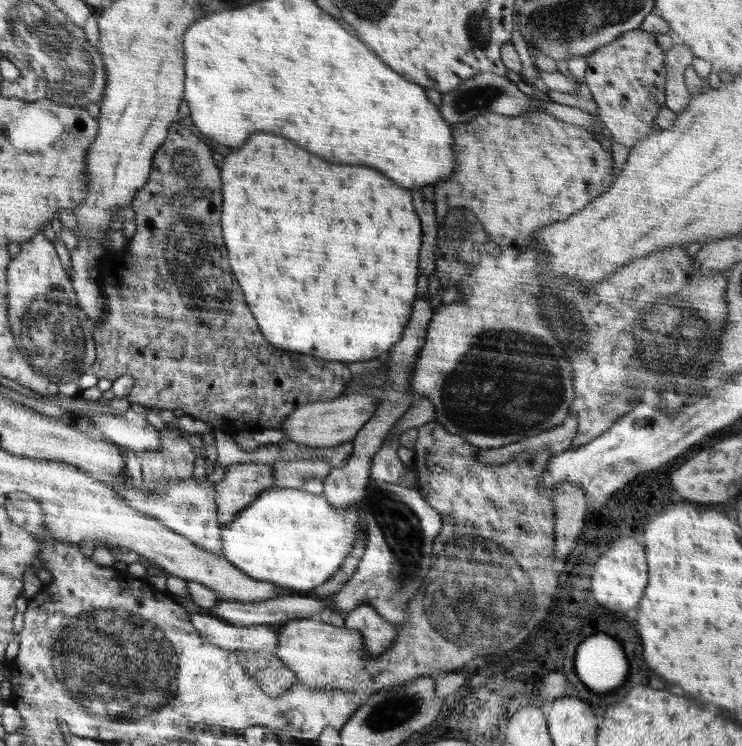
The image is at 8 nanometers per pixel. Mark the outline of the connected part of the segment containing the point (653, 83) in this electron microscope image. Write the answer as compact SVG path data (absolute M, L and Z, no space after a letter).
M638 28L621 34L616 40L594 50L586 57L586 61L588 68L585 71L584 82L591 90L591 95L597 104L597 115L601 118L603 129L608 130L618 144L629 149L652 134L657 112L665 106L665 76L667 75L664 51L658 47L654 33L644 32Z

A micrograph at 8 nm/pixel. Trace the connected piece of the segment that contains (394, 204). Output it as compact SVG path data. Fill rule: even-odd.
M264 132L254 134L240 150L232 150L224 160L220 174L224 184L224 206L222 206L220 222L222 222L222 232L224 232L224 240L228 248L228 260L230 260L232 272L236 274L244 290L248 308L252 310L252 316L258 320L258 326L264 338L280 348L306 352L306 354L318 356L318 359L343 363L369 361L388 354L390 346L394 346L402 338L404 326L412 314L412 304L418 294L416 278L418 278L418 252L422 242L422 230L420 230L420 220L412 206L410 192L396 186L388 176L372 168L328 164L322 158L292 144L290 140L282 136L274 136L274 134L264 134Z

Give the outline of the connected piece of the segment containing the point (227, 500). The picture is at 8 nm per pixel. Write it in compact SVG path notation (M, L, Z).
M244 462L233 464L216 489L217 519L225 525L234 521L240 511L246 509L261 492L274 487L272 463Z

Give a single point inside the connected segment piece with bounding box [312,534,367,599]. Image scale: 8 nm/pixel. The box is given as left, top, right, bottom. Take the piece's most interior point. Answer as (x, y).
(342, 575)

